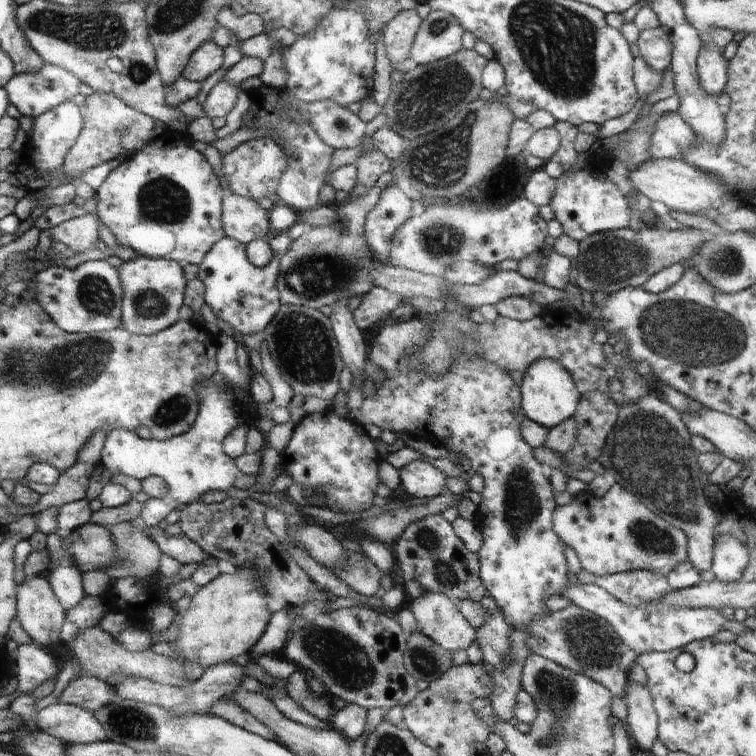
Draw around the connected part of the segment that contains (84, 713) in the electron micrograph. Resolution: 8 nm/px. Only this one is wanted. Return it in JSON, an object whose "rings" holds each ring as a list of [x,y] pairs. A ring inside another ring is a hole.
{"rings":[[[56,703],[39,711],[38,728],[68,743],[90,744],[106,741],[107,734],[98,717],[83,706]]]}

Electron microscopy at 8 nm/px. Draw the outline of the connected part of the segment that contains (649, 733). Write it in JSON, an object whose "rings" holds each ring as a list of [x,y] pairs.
{"rings":[[[632,683],[625,696],[628,718],[623,722],[636,749],[650,751],[657,739],[657,714],[647,685]]]}

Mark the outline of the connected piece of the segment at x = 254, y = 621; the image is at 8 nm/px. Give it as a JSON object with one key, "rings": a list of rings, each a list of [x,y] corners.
{"rings":[[[248,569],[218,575],[198,590],[188,610],[178,613],[180,637],[172,642],[178,645],[183,658],[176,660],[196,661],[208,668],[216,663],[234,663],[240,654],[248,655],[270,625],[268,600],[265,588]]]}

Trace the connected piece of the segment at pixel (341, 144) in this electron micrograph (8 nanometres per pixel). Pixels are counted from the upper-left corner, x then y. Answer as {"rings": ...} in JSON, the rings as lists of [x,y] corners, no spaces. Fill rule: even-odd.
{"rings":[[[314,101],[306,105],[310,125],[330,148],[354,148],[364,137],[365,123],[336,102]]]}

